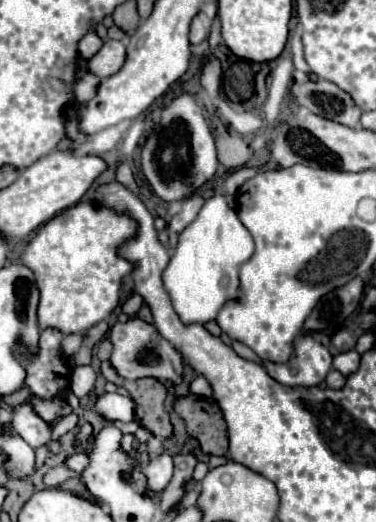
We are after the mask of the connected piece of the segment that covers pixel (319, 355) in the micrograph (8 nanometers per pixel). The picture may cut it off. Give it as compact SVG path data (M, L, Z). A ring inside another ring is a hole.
M303 335L295 341L295 351L287 363L265 363L265 369L283 385L313 387L325 381L331 371L331 361L333 357L325 345L311 335Z

